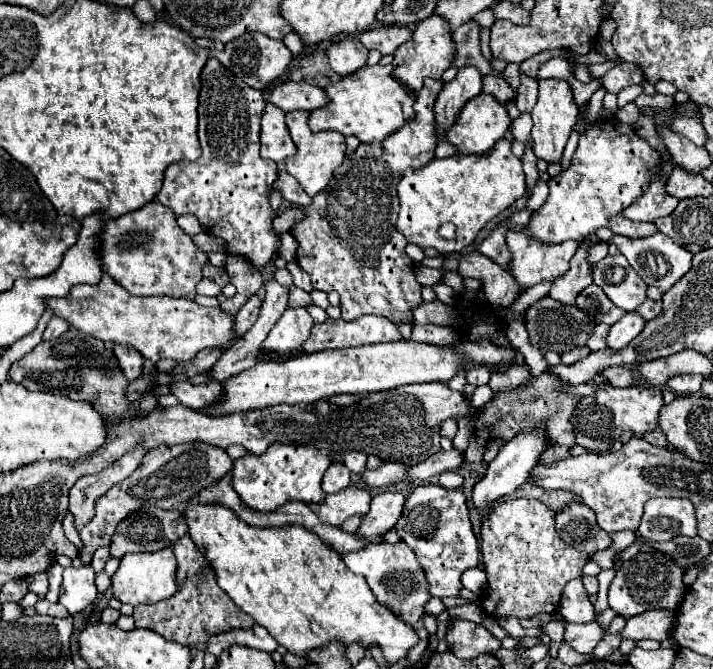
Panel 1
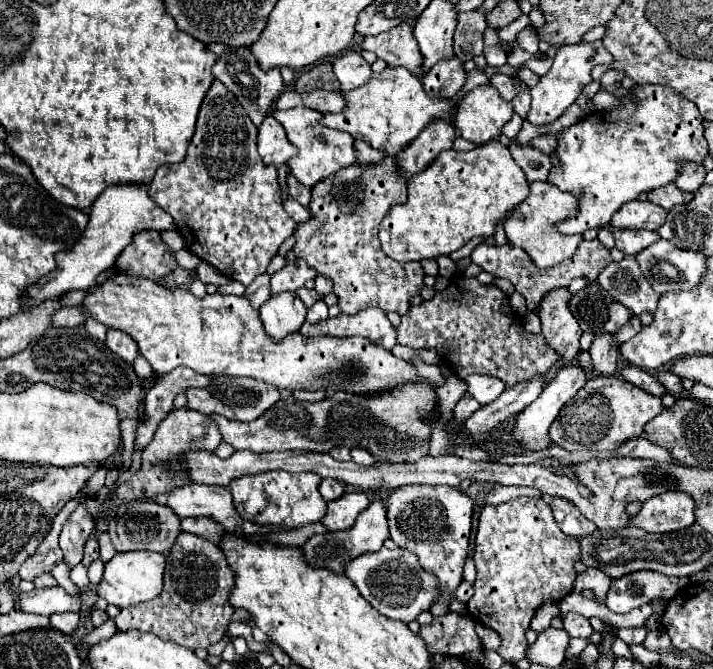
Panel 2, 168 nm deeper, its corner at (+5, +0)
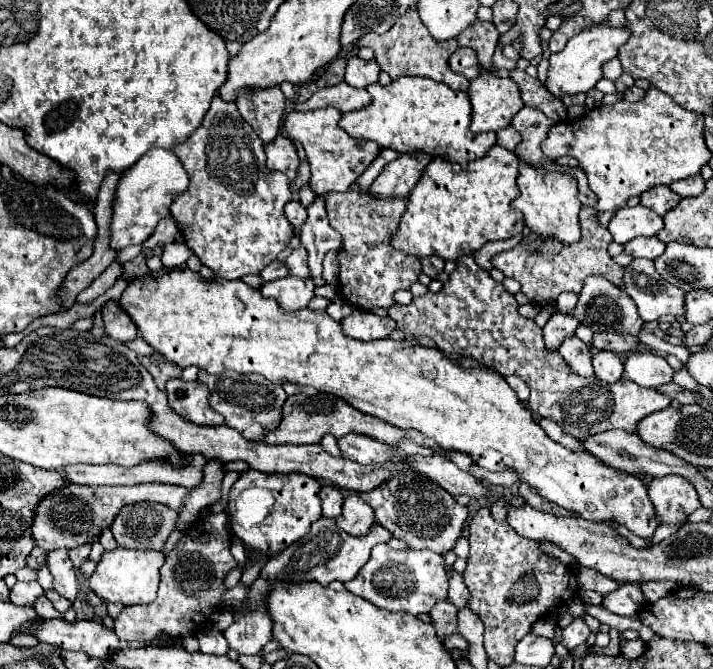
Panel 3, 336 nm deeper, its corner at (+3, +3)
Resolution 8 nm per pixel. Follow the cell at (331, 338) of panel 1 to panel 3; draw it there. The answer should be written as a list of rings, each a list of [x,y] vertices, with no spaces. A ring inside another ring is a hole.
[[[356,308],[350,316],[342,320],[344,334],[354,338],[354,340],[380,340],[388,338],[388,334],[396,328],[392,318],[382,318],[372,312]]]

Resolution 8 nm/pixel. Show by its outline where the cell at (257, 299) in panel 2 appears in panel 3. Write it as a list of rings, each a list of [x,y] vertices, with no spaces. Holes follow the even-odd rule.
[[[276,260],[274,264],[268,264],[268,266],[262,270],[262,278],[264,278],[264,282],[268,282],[268,280],[276,280],[276,278],[284,278],[286,274],[288,274],[288,270],[286,270],[284,262],[280,262],[280,260]]]

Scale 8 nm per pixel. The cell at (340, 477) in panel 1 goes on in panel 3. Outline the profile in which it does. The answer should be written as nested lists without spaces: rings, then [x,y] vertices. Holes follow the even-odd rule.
[[[324,486],[320,490],[320,498],[322,498],[322,516],[324,518],[338,518],[342,514],[344,496],[336,486]]]

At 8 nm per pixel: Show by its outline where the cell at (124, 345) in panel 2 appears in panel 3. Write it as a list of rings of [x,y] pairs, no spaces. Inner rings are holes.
[[[108,300],[104,304],[102,318],[104,318],[106,334],[112,336],[114,340],[128,342],[138,336],[138,328],[136,328],[134,320],[130,320],[130,316],[124,312],[124,308],[120,308],[120,304],[116,300]]]

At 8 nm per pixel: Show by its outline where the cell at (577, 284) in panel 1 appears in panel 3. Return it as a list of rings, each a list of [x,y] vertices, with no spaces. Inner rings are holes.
[[[554,314],[548,324],[544,326],[544,342],[546,342],[546,350],[550,352],[558,352],[562,340],[568,336],[568,334],[574,334],[576,326],[580,322],[572,316],[564,316],[564,314]]]

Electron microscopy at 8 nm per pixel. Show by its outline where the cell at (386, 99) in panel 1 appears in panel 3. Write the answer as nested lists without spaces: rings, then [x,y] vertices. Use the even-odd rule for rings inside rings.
[[[402,76],[390,86],[372,84],[366,88],[372,94],[372,104],[350,114],[344,114],[340,120],[340,128],[346,130],[352,138],[360,140],[374,140],[382,148],[392,148],[400,154],[430,154],[442,156],[444,160],[456,160],[458,164],[466,166],[470,160],[486,156],[486,152],[496,144],[496,132],[474,134],[470,132],[470,100],[466,92],[452,90],[448,84],[434,82],[430,78],[416,78],[416,76]]]

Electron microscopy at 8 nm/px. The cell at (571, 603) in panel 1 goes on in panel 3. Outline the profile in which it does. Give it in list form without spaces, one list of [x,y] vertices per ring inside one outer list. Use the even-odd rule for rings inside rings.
[[[578,602],[576,604],[576,610],[574,610],[574,622],[568,624],[564,630],[562,630],[562,638],[560,638],[560,644],[564,644],[568,650],[584,644],[590,636],[590,628],[584,624],[582,620],[582,606]]]

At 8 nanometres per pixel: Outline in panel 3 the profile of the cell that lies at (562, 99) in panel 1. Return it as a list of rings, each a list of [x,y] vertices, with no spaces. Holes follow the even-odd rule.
[[[608,22],[592,24],[584,28],[584,32],[572,36],[564,50],[550,56],[550,68],[548,68],[548,82],[544,84],[556,98],[562,98],[566,94],[578,94],[588,92],[596,86],[596,82],[602,78],[602,66],[604,62],[612,60],[618,54],[618,48],[626,44],[630,38],[630,32],[624,30],[624,26],[612,28]]]

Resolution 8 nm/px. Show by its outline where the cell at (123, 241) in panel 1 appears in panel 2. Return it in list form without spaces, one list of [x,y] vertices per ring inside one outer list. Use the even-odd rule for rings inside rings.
[[[138,231],[114,263],[114,269],[124,275],[152,281],[168,277],[176,267],[174,251],[162,241],[160,231]]]

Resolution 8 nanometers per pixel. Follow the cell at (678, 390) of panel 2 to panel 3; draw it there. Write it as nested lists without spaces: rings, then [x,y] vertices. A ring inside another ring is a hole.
[[[634,352],[624,364],[624,376],[646,388],[656,388],[660,384],[672,382],[672,374],[674,370],[670,364],[652,352]]]

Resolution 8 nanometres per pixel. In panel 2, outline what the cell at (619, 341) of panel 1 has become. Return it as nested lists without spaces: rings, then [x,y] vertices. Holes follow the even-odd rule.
[[[596,335],[590,347],[590,355],[592,355],[592,363],[594,369],[598,373],[604,375],[612,375],[616,371],[616,361],[618,361],[618,343],[612,335]]]

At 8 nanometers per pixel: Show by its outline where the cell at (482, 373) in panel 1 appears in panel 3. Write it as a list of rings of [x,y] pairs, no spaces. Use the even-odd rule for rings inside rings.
[[[508,376],[506,382],[508,382],[508,386],[516,392],[516,396],[518,396],[522,402],[528,400],[528,386],[526,386],[526,382],[522,382],[518,376]]]

